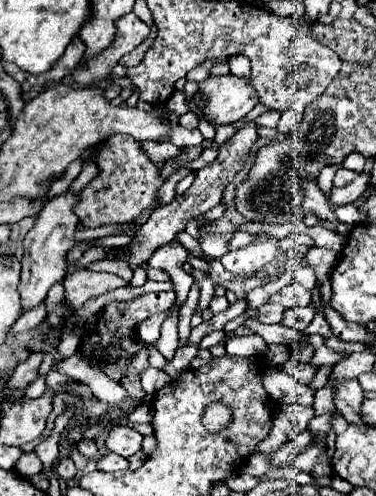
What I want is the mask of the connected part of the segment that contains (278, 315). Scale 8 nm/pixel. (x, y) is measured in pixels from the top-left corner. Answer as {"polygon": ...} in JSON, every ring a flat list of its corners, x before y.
{"polygon":[[266,302,258,308,258,320,264,324,282,322,282,314,284,314,284,306,276,306,272,302]]}

